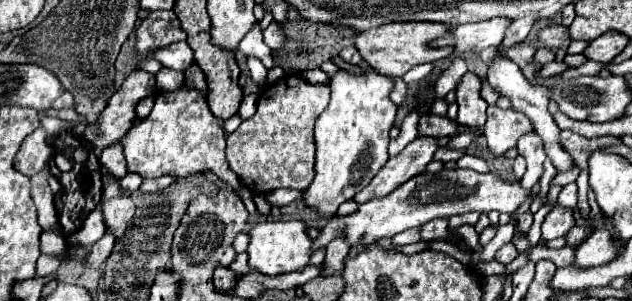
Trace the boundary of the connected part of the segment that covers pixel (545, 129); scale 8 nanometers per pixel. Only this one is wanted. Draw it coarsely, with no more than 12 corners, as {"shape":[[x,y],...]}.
{"shape":[[500,47],[476,55],[488,83],[532,121],[558,171],[574,167],[548,101],[554,85],[530,83]]}

